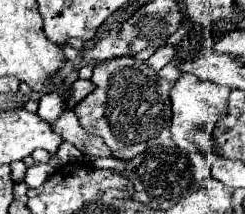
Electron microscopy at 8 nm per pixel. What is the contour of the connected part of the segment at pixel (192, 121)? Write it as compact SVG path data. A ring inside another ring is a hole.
M183 73L173 89L171 89L171 111L173 111L173 123L171 123L171 135L173 141L179 149L183 151L197 151L197 147L193 147L193 143L187 139L189 131L193 131L195 127L205 127L205 129L215 129L215 123L225 117L225 107L227 107L227 97L229 97L229 87L225 85L217 85L205 79L199 79L193 73Z

